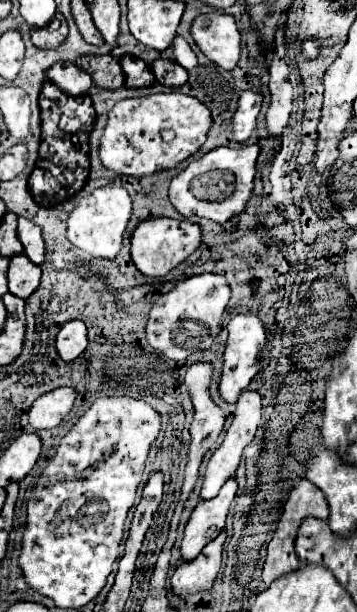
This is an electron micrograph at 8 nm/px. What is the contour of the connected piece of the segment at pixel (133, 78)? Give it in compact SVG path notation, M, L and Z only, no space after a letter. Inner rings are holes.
M123 55L127 59L119 59L123 75L125 75L125 87L149 87L155 83L155 75L151 73L151 67L141 59L131 59L129 55Z

